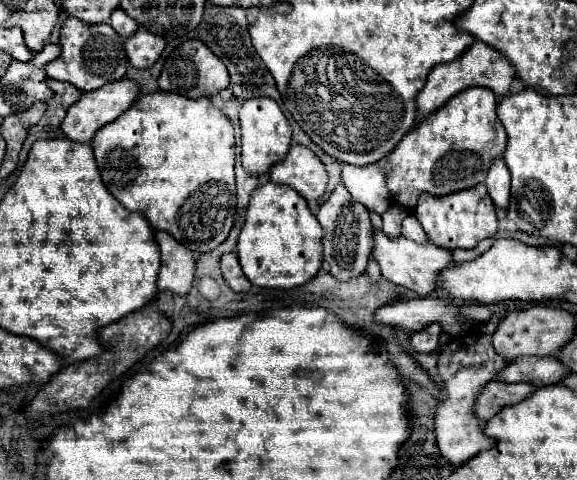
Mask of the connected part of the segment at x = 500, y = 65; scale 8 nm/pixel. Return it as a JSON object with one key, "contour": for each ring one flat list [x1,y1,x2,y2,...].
{"contour":[[475,41,457,59,453,59,449,63,439,63,439,65,435,65,429,71,423,89,415,97,415,103,417,103,417,123,423,121,427,115,431,115,435,109,439,109,443,103,447,103,453,95,457,95,459,91,463,91,467,87,481,85,481,87,487,87,487,89,495,91,497,95,505,95,509,85,511,85,511,81,515,79,515,69,511,69,511,67,513,65,503,55,499,59,499,53,493,47,483,45,481,41]]}

